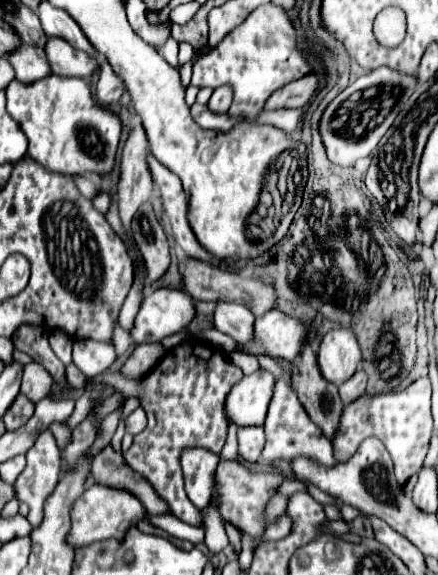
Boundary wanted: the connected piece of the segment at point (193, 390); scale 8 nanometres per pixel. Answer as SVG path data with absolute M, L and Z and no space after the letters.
M183 341L165 353L165 357L141 379L131 381L117 371L99 375L91 381L113 385L127 397L139 397L147 413L149 425L135 435L133 445L123 453L127 463L141 473L159 495L167 501L171 513L189 525L203 525L201 513L191 505L183 489L183 473L179 469L179 453L183 447L207 447L219 453L227 437L227 393L243 373L225 359L223 349L203 341Z

